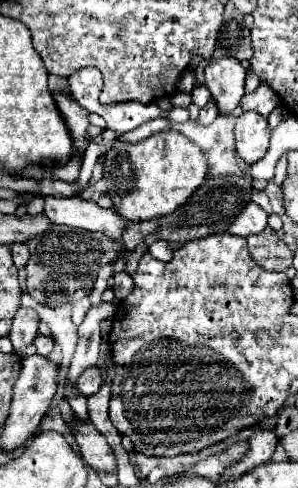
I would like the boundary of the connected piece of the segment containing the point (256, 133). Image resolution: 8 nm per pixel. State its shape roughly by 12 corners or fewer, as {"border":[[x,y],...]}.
{"border":[[255,111],[235,121],[235,151],[253,165],[269,149],[269,123]]}

